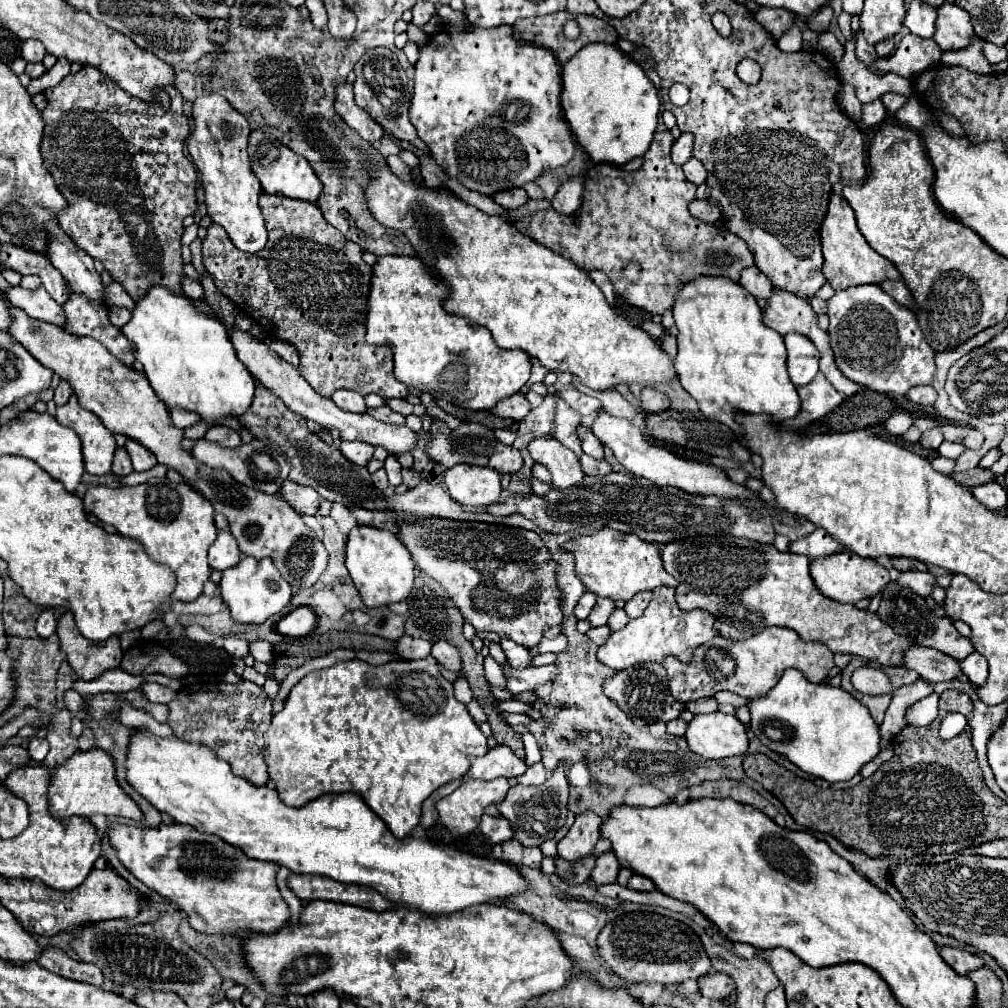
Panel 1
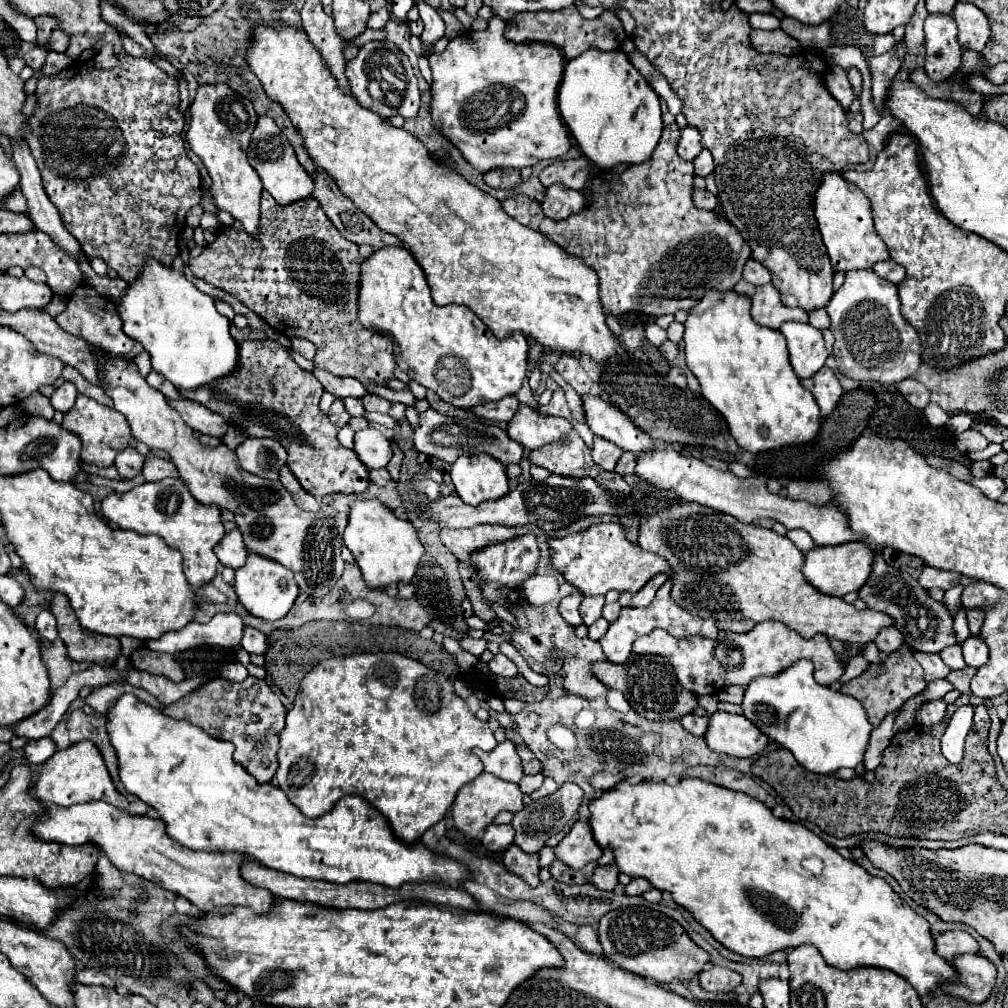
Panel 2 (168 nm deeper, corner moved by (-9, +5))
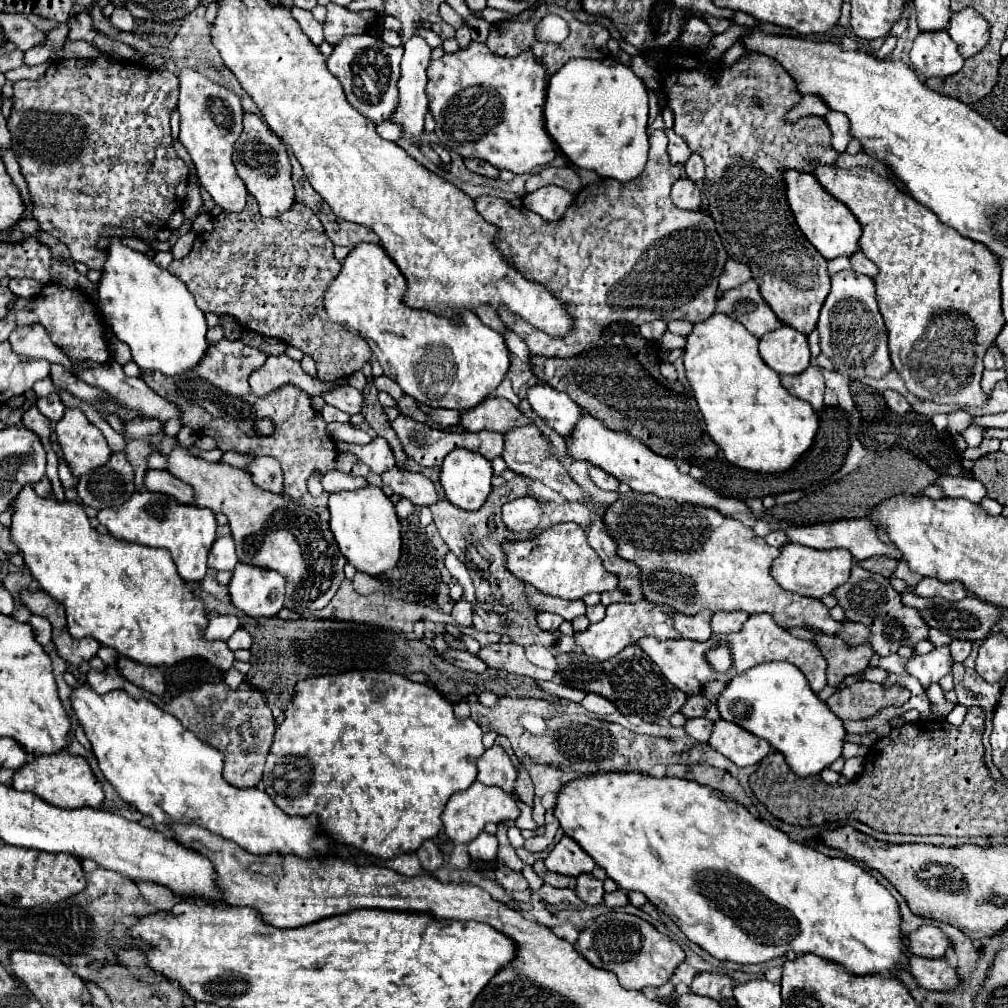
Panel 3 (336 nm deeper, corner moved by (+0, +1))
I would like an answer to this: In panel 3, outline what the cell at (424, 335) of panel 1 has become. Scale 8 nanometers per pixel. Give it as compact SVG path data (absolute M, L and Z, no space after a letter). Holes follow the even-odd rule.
M358 243L346 255L338 277L330 281L324 295L324 309L334 323L346 327L350 333L362 337L370 345L374 357L384 369L384 375L396 381L406 395L428 407L444 407L456 411L476 407L500 385L508 373L510 353L504 337L498 331L486 327L474 311L462 311L462 319L446 319L444 315L428 309L412 309L402 303L404 291L406 279L392 263L392 259L384 253L384 249L374 243Z

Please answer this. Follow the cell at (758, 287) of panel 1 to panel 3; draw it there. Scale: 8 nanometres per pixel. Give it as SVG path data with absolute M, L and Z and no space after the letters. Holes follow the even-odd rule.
M728 259L726 267L724 267L722 275L720 275L720 291L728 291L728 289L732 289L732 287L736 287L740 283L746 283L750 277L752 277L752 273L744 263Z

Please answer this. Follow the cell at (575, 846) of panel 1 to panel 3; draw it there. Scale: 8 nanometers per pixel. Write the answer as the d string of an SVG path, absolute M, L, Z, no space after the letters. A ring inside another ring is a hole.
M566 835L548 853L544 863L552 873L568 875L568 877L578 877L582 873L590 873L596 867L594 859L586 851L582 851L582 847L578 843L574 843Z

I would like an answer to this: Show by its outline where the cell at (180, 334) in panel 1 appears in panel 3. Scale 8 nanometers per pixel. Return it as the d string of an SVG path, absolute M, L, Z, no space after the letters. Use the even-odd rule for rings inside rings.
M118 237L108 239L106 269L102 269L98 281L98 295L104 321L118 341L130 347L132 361L140 369L176 375L200 363L208 349L208 325L194 295L178 277L160 269L148 255L124 245Z

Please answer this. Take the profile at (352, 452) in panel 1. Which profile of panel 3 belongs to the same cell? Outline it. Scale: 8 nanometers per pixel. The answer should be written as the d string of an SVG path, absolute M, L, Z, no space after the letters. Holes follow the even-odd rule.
M376 437L372 443L368 445L350 445L350 443L342 443L344 451L348 453L354 453L360 461L364 461L370 471L382 475L384 471L390 471L392 467L396 467L396 461L394 461L394 455L388 447L388 443L382 439L382 437Z

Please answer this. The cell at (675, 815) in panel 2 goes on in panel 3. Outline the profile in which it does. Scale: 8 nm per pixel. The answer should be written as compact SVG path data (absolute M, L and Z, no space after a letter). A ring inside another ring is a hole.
M618 771L592 773L592 775L584 775L584 777L576 777L576 779L568 781L558 791L554 815L560 821L560 827L564 829L564 833L570 839L574 839L588 855L592 855L592 859L598 863L598 867L602 867L608 873L608 877L612 881L616 881L616 885L620 889L644 893L648 897L648 901L654 903L662 913L666 913L692 943L700 945L704 951L708 951L716 959L748 965L748 963L770 961L774 957L786 955L788 951L794 951L798 955L814 953L818 957L842 963L854 975L892 973L900 965L904 965L908 959L908 947L900 935L898 903L890 895L890 891L884 889L866 869L858 867L856 863L852 863L848 859L826 857L808 845L790 841L786 837L786 833L752 817L744 805L730 801L730 797L724 797L722 793L718 793L718 789L712 789L712 787L706 787L706 785L700 785L700 783L694 783L688 779L676 779L676 777L656 779L656 777L642 775L642 773L618 773Z

